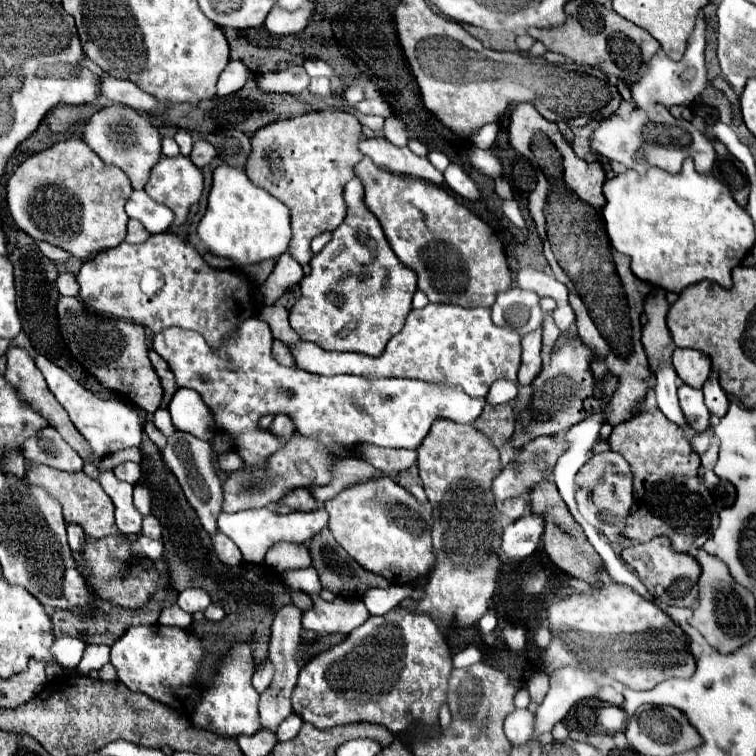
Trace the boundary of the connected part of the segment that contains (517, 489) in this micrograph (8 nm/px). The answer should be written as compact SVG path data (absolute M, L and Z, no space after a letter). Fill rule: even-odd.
M537 437L527 443L515 457L513 463L503 467L499 477L493 479L491 491L497 501L517 497L533 489L547 471L555 465L555 459L563 453L565 441L553 437Z

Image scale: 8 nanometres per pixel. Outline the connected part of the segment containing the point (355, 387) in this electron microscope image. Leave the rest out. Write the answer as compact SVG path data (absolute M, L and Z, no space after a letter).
M251 317L243 321L235 335L223 339L223 347L209 347L209 343L197 333L179 327L167 327L153 337L153 349L167 361L171 373L175 375L177 387L189 387L201 393L203 401L209 403L213 417L217 419L217 429L231 433L235 437L235 451L247 465L263 467L267 455L275 453L277 447L283 447L283 441L273 439L269 431L261 431L257 421L265 415L289 415L297 425L297 431L303 435L325 435L325 443L339 445L361 445L371 443L379 447L399 447L399 449L417 449L423 437L427 435L431 423L437 417L447 417L457 423L473 423L485 407L485 399L473 399L459 385L451 383L427 383L421 379L379 379L367 381L355 375L337 375L323 377L311 375L295 367L283 367L271 357L273 335L265 321Z

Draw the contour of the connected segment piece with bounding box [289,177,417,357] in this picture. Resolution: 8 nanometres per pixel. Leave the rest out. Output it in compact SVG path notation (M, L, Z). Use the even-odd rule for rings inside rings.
M353 177L345 185L345 203L347 217L333 231L333 237L323 247L323 251L311 259L311 275L303 277L303 281L299 283L301 297L289 311L289 323L301 339L313 341L325 351L353 351L369 357L379 357L387 341L403 327L405 317L411 311L411 299L417 291L417 275L415 271L403 267L403 263L399 263L399 259L395 257L377 217L367 209L363 201L363 185L357 177Z

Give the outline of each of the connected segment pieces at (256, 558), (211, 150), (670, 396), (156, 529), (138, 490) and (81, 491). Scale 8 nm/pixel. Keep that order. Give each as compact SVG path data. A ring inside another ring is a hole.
M263 507L263 509L249 509L236 513L221 511L219 519L217 519L217 527L241 549L245 561L263 563L263 557L273 543L279 543L279 541L307 543L313 535L317 535L323 527L327 527L327 521L329 521L329 515L323 507L317 511L311 511L311 513L295 511L295 513L287 513L287 515L277 515L271 507Z
M197 139L193 143L193 151L189 155L189 159L197 165L197 167L205 167L207 163L211 163L211 159L215 157L215 147L211 147L211 143L203 143L201 139Z
M661 361L661 363L653 363L653 375L655 375L655 395L657 395L657 405L663 411L663 415L667 419L671 419L673 423L687 427L687 421L681 413L679 401L677 401L677 373L671 365L671 361Z
M147 515L147 517L143 519L141 535L149 537L149 539L161 539L161 527L159 527L159 521L157 521L153 515Z
M135 485L135 491L133 491L133 503L135 503L137 511L139 511L143 517L149 513L149 509L151 509L151 495L149 495L147 487Z
M26 461L25 477L23 481L27 485L37 485L45 489L53 499L61 503L63 517L67 525L79 525L89 539L103 539L103 537L121 537L115 523L115 505L111 497L103 491L103 487L95 487L95 479L89 477L85 471L59 471L43 463L31 463Z

